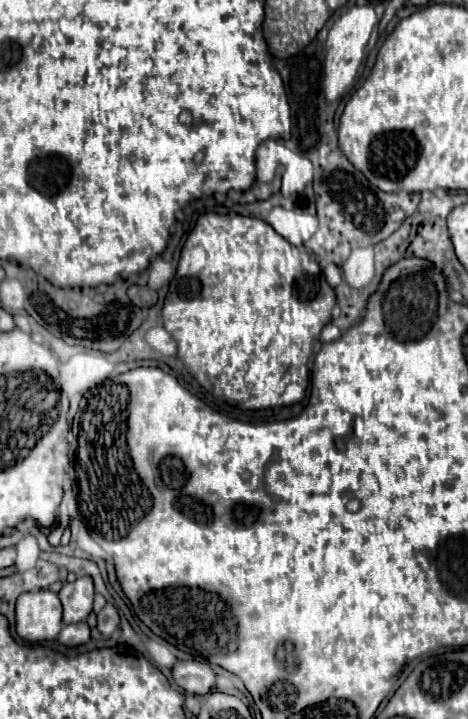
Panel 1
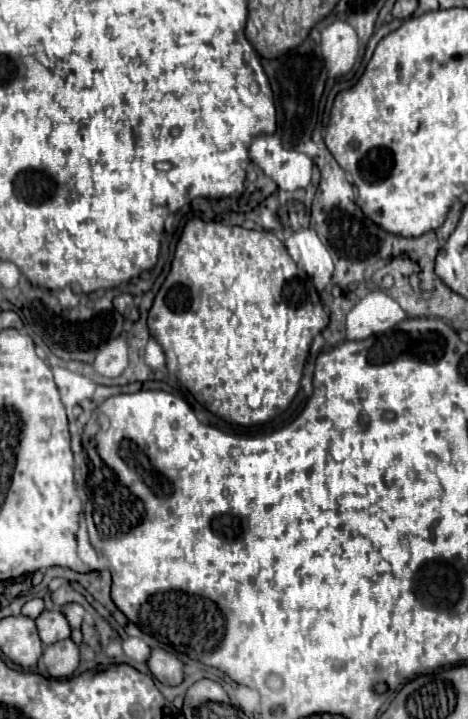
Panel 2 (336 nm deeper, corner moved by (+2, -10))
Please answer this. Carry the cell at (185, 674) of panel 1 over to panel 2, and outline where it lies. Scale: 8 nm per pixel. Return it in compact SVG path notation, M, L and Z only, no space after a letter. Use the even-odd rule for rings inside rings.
M152 648L148 658L148 668L162 684L168 684L168 686L176 686L184 680L182 662L174 654L162 648Z

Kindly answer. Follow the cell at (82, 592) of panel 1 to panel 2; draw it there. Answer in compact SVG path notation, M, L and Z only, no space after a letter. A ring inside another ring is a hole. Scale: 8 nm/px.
M46 610L34 622L36 622L38 634L40 634L40 640L44 646L50 646L50 644L70 636L70 626L60 610L50 610L50 612Z

